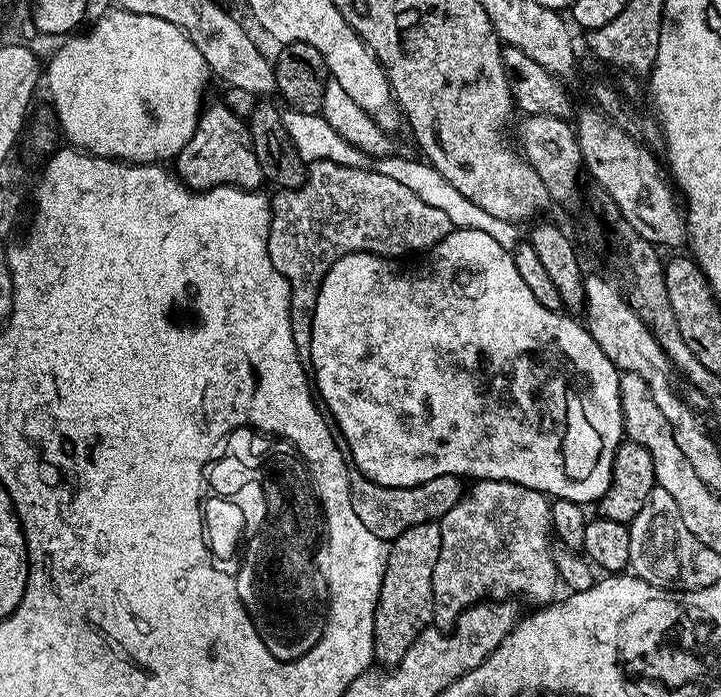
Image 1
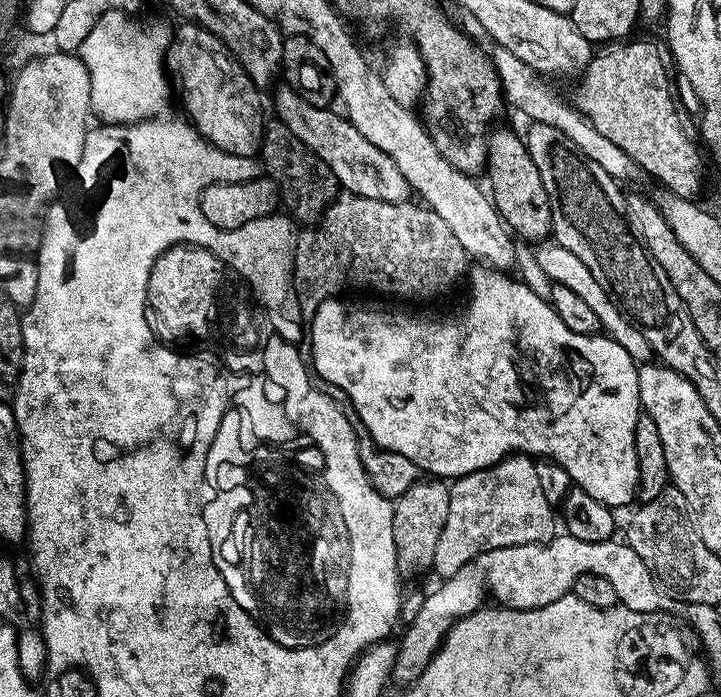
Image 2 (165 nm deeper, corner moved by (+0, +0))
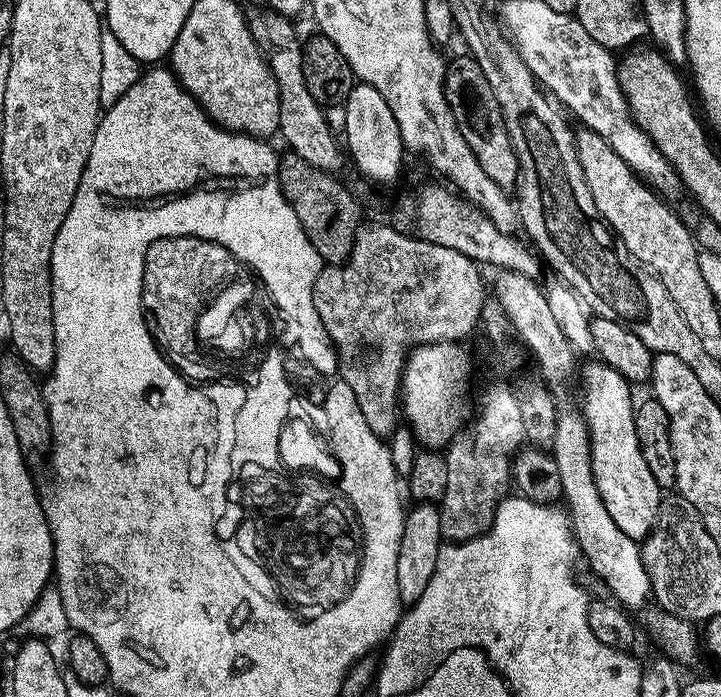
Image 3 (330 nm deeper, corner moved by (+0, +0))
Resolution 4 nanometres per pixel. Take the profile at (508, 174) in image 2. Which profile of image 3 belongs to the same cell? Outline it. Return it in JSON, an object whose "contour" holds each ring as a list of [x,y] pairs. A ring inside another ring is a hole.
{"contour":[[[463,54],[456,61],[447,65],[444,73],[444,93],[450,106],[450,114],[454,114],[454,122],[458,122],[458,130],[462,130],[462,138],[466,138],[466,146],[474,150],[478,158],[478,166],[498,182],[498,186],[511,189],[520,179],[520,163],[512,145],[510,134],[506,130],[506,122],[502,118],[502,110],[498,106],[498,98],[494,98],[494,90],[490,82],[486,82],[486,74],[482,74],[482,66],[471,54]]]}

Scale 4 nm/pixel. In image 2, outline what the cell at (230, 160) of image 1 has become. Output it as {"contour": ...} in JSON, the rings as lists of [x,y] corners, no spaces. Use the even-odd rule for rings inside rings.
{"contour":[[[191,22],[179,26],[168,45],[166,68],[174,77],[175,87],[180,87],[183,115],[218,150],[231,156],[255,157],[266,123],[266,116],[260,113],[261,89],[213,32]]]}

